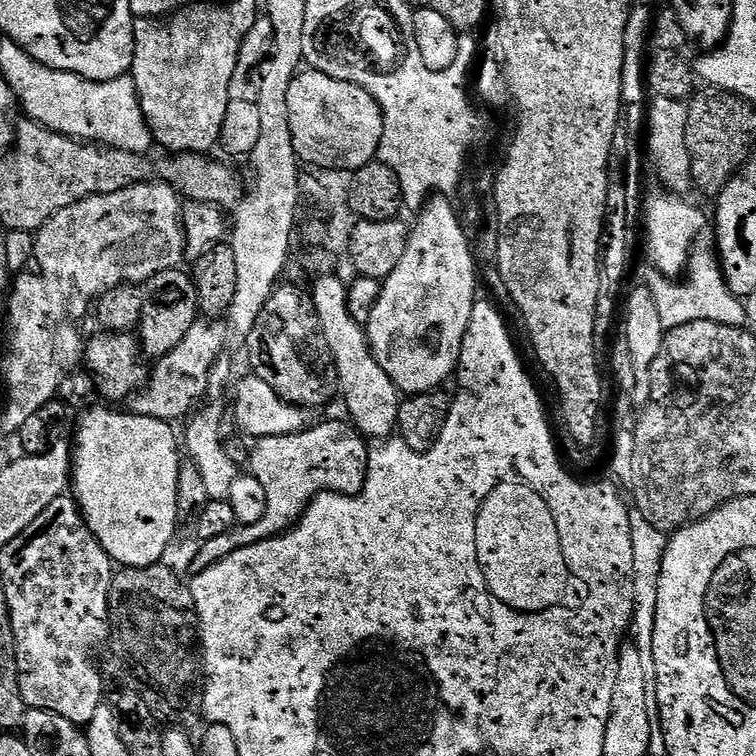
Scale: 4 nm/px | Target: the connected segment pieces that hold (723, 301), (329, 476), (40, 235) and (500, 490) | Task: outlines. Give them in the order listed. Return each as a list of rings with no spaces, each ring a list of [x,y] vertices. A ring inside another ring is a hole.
[[[696,250],[689,255],[688,266],[683,277],[685,280],[682,284],[661,274],[650,264],[639,268],[638,274],[654,296],[658,314],[662,317],[665,329],[686,326],[690,322],[702,322],[703,320],[725,324],[731,328],[745,327],[744,300],[733,295],[725,282],[717,257],[711,251],[709,252]]]
[[[328,420],[325,424],[315,424],[292,435],[262,437],[255,441],[250,472],[258,478],[258,482],[262,482],[268,495],[266,514],[254,524],[237,526],[218,538],[203,541],[199,545],[200,553],[196,556],[197,569],[209,568],[234,554],[234,550],[254,546],[287,532],[304,515],[309,504],[323,492],[357,496],[364,490],[364,484],[368,481],[370,455],[365,437],[348,422],[343,424],[340,420]]]
[[[145,182],[114,194],[91,196],[66,210],[58,210],[58,214],[44,223],[35,237],[35,267],[52,268],[52,276],[60,276],[60,280],[72,280],[80,296],[88,296],[88,288],[92,288],[92,292],[96,292],[96,288],[112,288],[116,280],[123,284],[147,285],[152,277],[163,271],[179,269],[184,264],[183,260],[186,260],[182,197],[167,182]]]
[[[501,481],[479,510],[475,526],[479,565],[482,566],[488,589],[504,605],[526,613],[551,611],[565,601],[563,598],[568,584],[572,582],[564,552],[562,529],[550,503],[525,482],[514,481]]]

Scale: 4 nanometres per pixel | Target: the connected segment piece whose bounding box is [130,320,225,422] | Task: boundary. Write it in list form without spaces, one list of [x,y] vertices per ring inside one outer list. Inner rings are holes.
[[[197,321],[174,351],[157,359],[157,366],[153,367],[145,388],[131,399],[131,411],[137,416],[177,422],[176,420],[184,417],[209,393],[212,369],[224,355],[224,328],[220,322]]]

